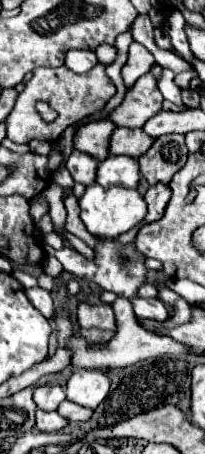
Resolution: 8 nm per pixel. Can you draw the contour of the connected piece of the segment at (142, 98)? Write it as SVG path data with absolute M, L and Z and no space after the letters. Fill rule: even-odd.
M146 73L142 75L136 85L126 93L124 101L110 113L110 121L116 127L136 129L142 127L148 117L156 115L162 109L162 93L158 91L158 81Z

